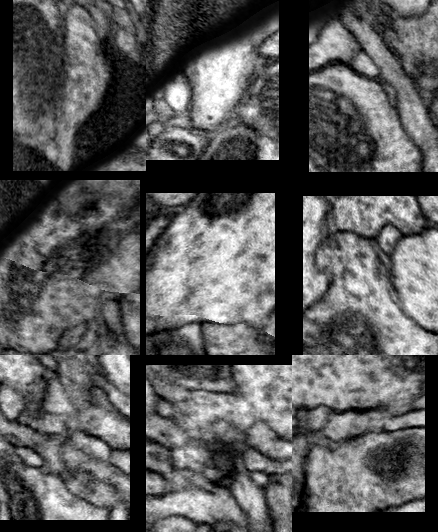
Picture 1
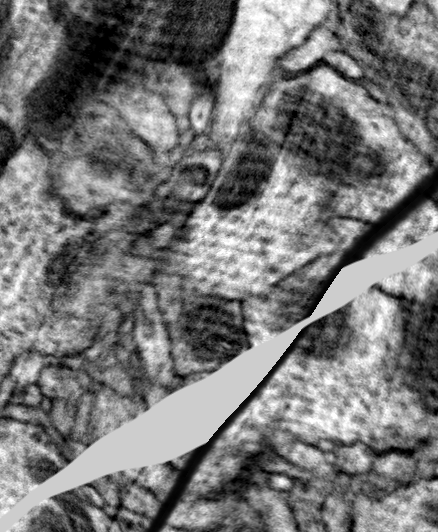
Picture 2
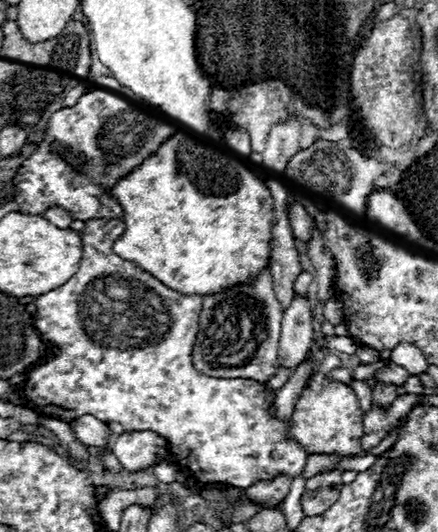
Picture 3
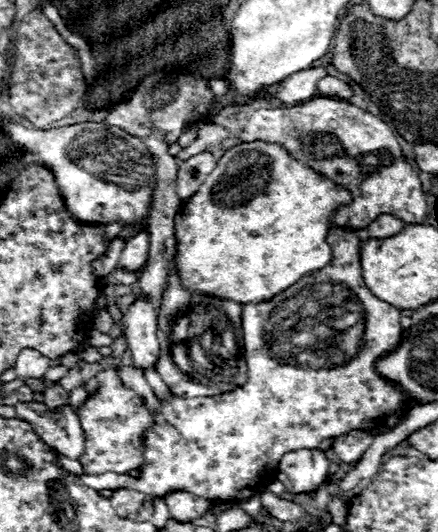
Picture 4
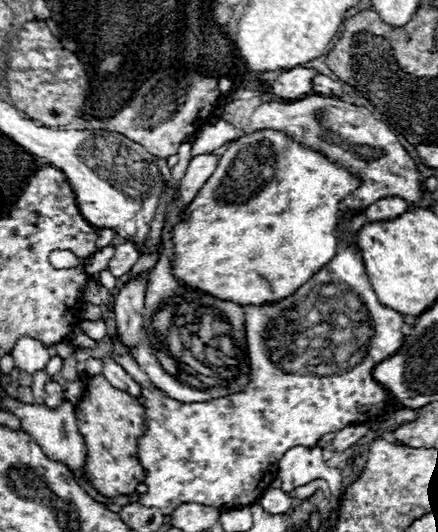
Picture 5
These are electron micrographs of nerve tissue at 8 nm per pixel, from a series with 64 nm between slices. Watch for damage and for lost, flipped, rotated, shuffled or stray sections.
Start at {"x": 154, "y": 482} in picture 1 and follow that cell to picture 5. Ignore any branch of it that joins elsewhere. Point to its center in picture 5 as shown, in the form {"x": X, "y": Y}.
{"x": 193, "y": 519}

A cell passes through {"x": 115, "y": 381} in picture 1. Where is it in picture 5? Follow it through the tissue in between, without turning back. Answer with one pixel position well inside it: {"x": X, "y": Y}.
{"x": 127, "y": 307}

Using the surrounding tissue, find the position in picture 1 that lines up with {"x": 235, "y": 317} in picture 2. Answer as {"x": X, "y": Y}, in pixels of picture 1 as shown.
{"x": 196, "y": 341}

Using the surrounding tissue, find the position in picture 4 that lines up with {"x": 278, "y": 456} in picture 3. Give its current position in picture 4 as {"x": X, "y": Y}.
{"x": 173, "y": 467}

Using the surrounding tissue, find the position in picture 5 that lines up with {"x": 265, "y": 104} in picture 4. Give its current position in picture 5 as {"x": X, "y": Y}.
{"x": 265, "y": 99}

